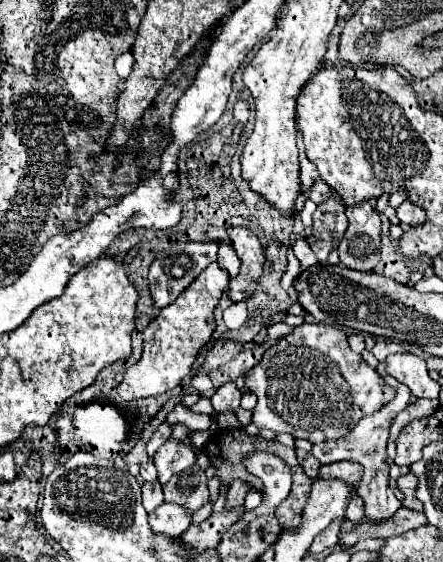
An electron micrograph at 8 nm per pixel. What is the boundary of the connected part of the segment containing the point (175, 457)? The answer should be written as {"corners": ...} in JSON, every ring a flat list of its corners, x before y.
{"corners":[[173,425,173,435,163,447,153,455,153,463,159,473,159,481,165,485,173,475,189,469,195,463,195,451,187,439,189,429,185,425]]}

